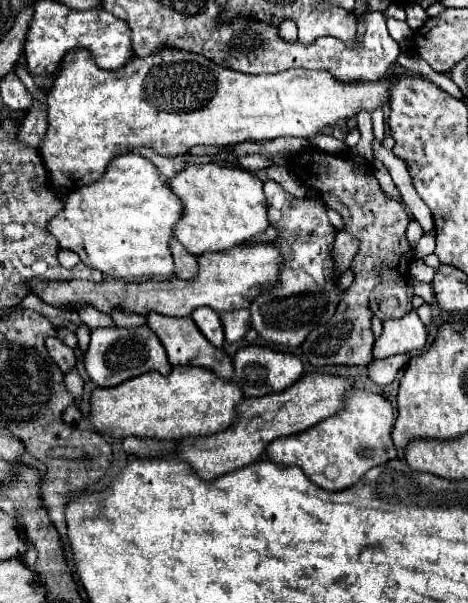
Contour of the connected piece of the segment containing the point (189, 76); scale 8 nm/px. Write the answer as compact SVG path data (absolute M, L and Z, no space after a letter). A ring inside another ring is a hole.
M73 49L63 57L59 75L57 75L55 85L51 89L51 95L47 95L47 105L49 105L47 121L49 121L49 125L47 125L47 133L45 133L43 141L39 143L39 155L41 155L41 159L43 159L45 167L47 167L47 173L49 173L49 179L53 181L53 185L65 185L65 189L73 191L73 189L79 189L83 185L89 185L89 183L97 181L105 173L105 167L109 165L109 161L113 161L117 155L129 153L129 149L135 149L135 147L151 147L159 155L177 157L177 155L189 153L193 147L201 147L201 145L229 147L229 145L237 145L237 143L243 143L243 141L271 141L271 139L289 137L289 135L291 137L301 137L301 139L313 139L319 133L319 129L323 129L327 125L333 125L333 123L337 123L341 119L355 117L361 109L367 109L371 113L373 109L383 107L387 103L387 99L389 99L391 83L393 83L391 79L381 79L381 81L375 81L375 83L371 83L371 81L339 83L327 71L309 71L309 69L289 69L289 71L275 73L275 75L243 75L243 73L237 73L237 71L231 71L231 69L223 69L223 67L215 65L213 61L209 61L203 55L195 55L195 53L181 51L181 49L165 49L165 51L149 55L149 57L133 57L125 67L121 67L117 71L105 71L105 69L97 67L97 63L89 57L89 51Z

